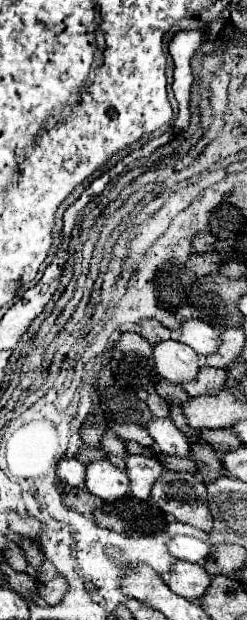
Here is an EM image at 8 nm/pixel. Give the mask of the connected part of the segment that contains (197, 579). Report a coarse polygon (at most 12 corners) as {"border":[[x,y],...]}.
{"border":[[177,559],[167,585],[185,599],[199,599],[211,577],[201,565]]}

